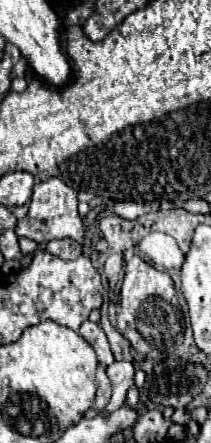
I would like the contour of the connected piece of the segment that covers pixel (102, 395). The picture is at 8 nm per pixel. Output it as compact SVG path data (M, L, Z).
M99 365L97 367L97 395L95 395L93 411L97 411L97 413L105 411L109 399L111 399L111 383L109 383L109 377L105 373L105 367Z

